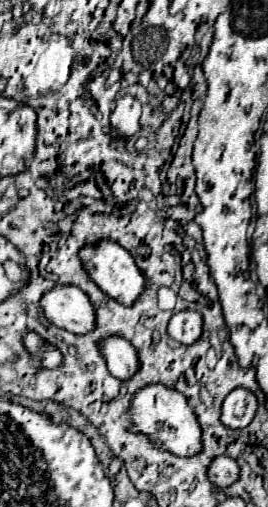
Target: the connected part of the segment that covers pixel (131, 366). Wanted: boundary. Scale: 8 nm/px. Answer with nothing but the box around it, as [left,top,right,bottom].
[101,337,141,381]

